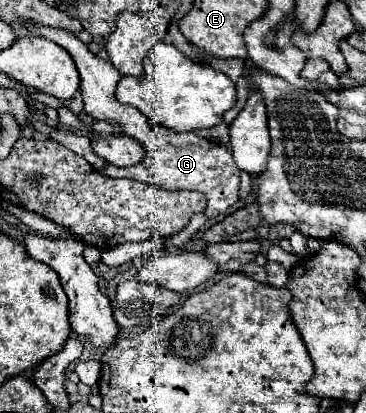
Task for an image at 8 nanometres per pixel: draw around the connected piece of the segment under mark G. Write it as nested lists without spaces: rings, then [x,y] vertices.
[[[22,18],[18,20],[18,24],[34,36],[42,36],[42,38],[56,42],[74,58],[78,72],[80,72],[80,92],[82,92],[82,100],[84,100],[84,112],[88,116],[92,116],[94,120],[116,124],[124,136],[130,136],[144,146],[146,156],[136,166],[118,168],[106,164],[104,168],[98,170],[100,173],[112,178],[138,180],[144,184],[166,188],[166,190],[200,190],[206,194],[205,214],[208,218],[216,218],[216,216],[224,214],[228,208],[232,208],[240,200],[238,198],[240,170],[232,160],[232,152],[230,152],[228,144],[210,142],[202,136],[196,136],[194,132],[174,134],[174,132],[154,128],[142,116],[142,112],[138,112],[134,106],[120,104],[116,100],[114,90],[116,90],[116,84],[120,80],[118,70],[108,60],[102,60],[96,54],[92,54],[82,40],[78,40],[74,34],[70,34],[64,28],[48,28],[48,26],[34,24],[32,20],[22,20]]]

